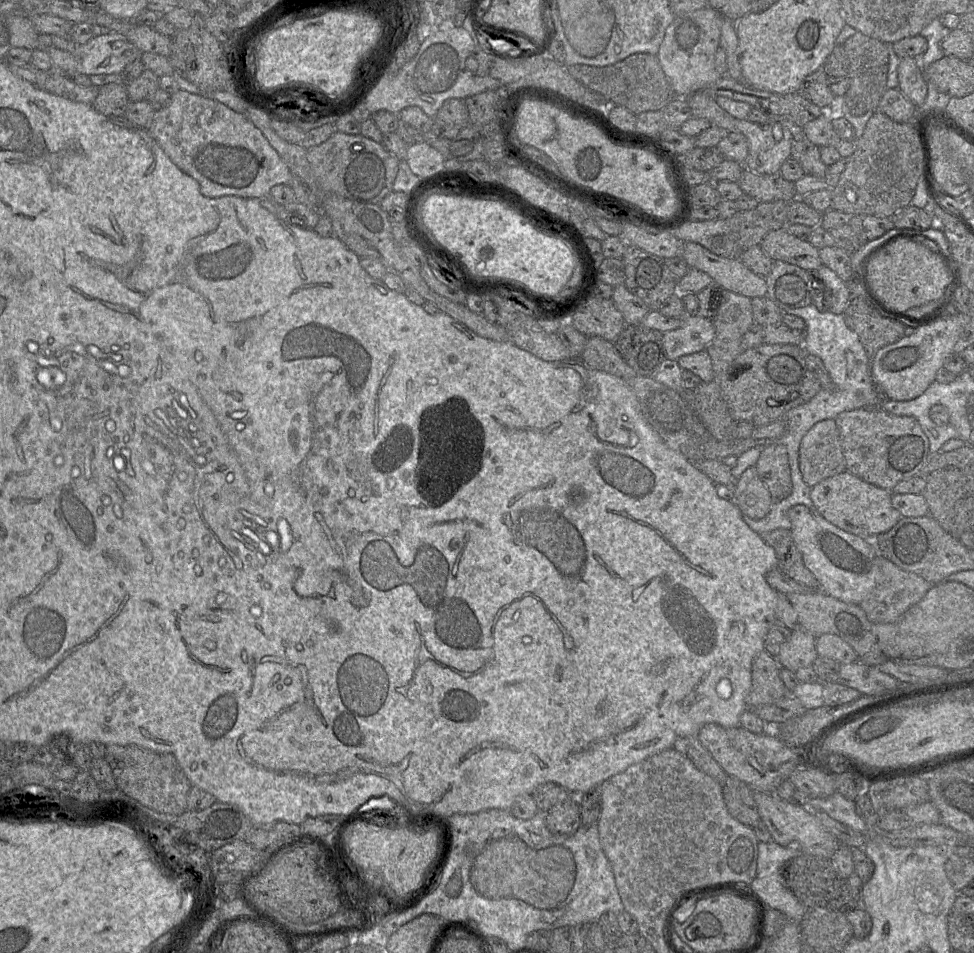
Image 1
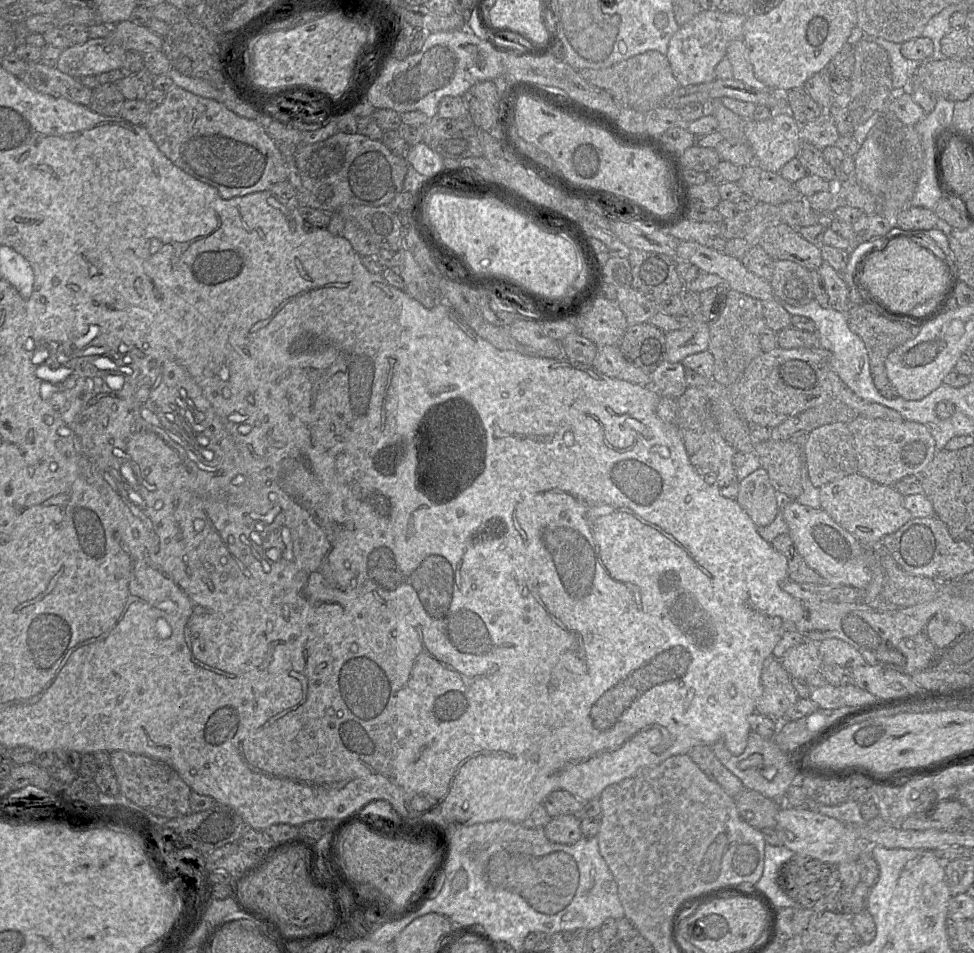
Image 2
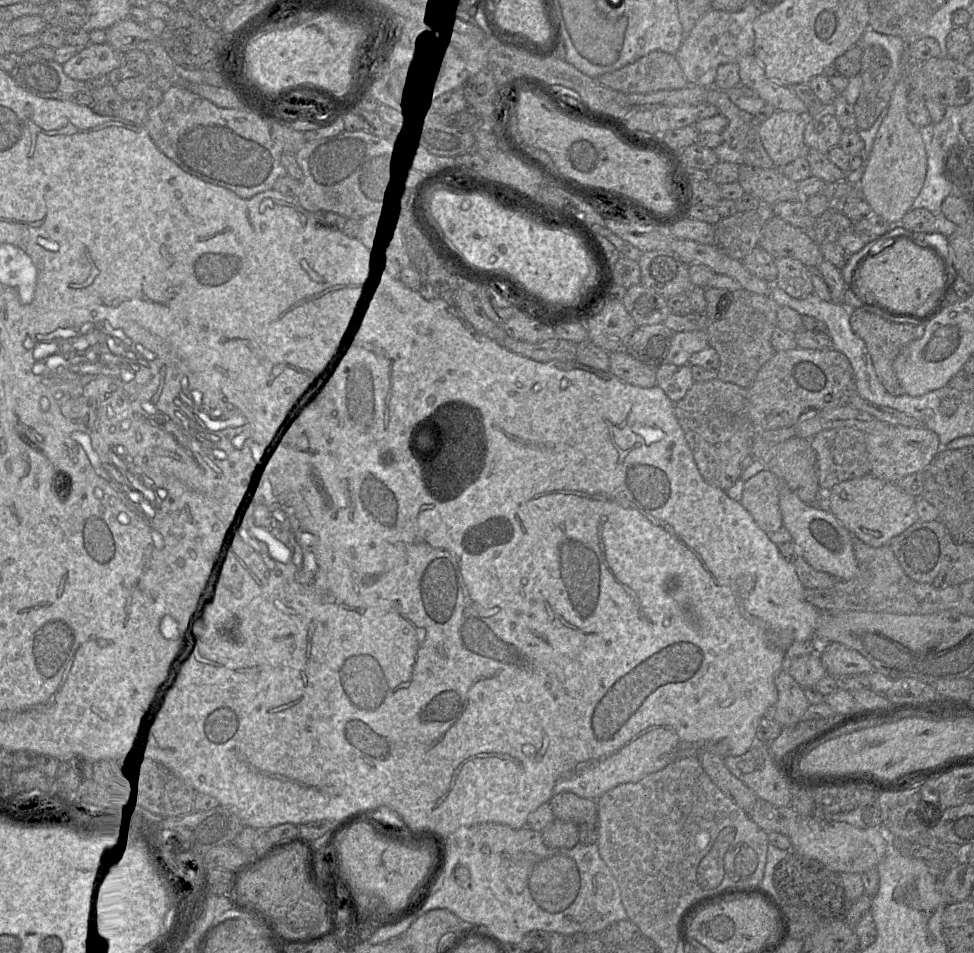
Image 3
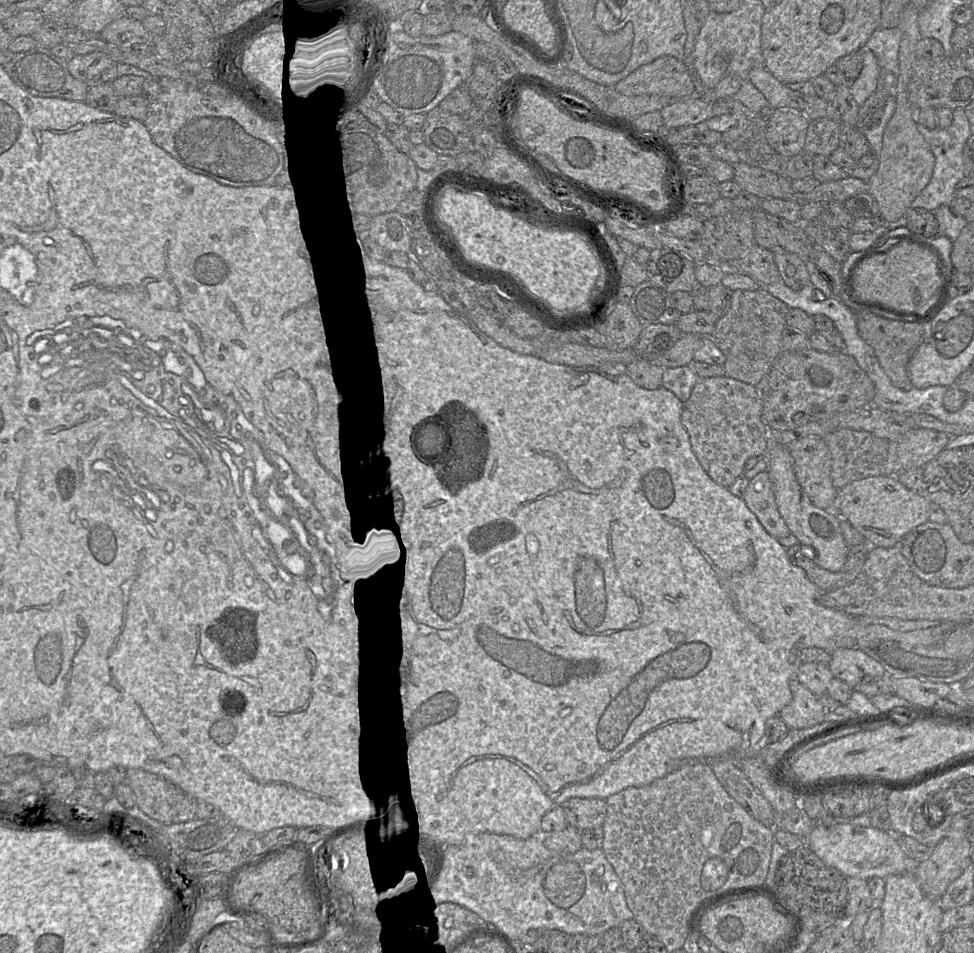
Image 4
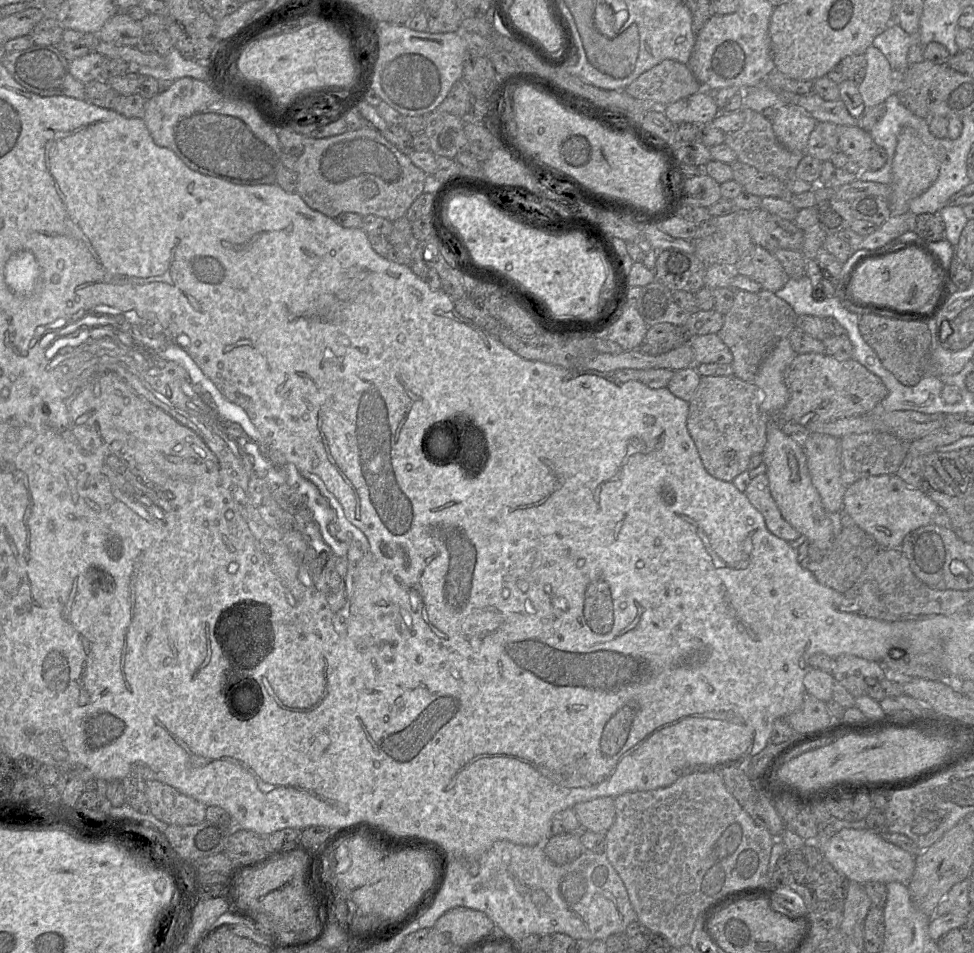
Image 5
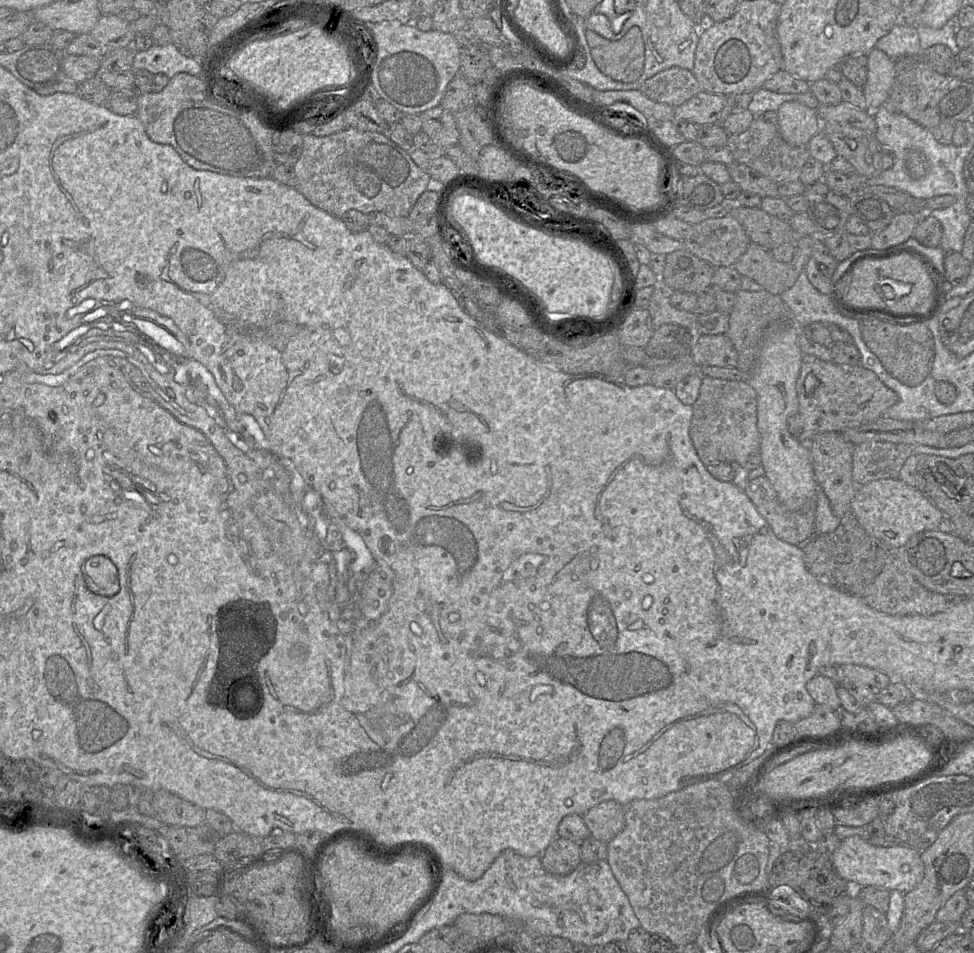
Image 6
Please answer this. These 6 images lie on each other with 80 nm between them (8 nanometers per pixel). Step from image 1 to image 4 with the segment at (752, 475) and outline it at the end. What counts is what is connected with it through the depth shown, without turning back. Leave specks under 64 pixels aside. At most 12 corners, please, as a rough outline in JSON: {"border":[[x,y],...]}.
{"border":[[767,471],[749,480],[742,499],[772,537],[791,534]]}

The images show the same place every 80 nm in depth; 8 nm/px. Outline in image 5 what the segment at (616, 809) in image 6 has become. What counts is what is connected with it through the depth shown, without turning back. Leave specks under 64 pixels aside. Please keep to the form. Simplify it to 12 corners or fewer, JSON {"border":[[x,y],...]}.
{"border":[[614,797],[577,803],[581,830],[606,833],[615,820]]}

